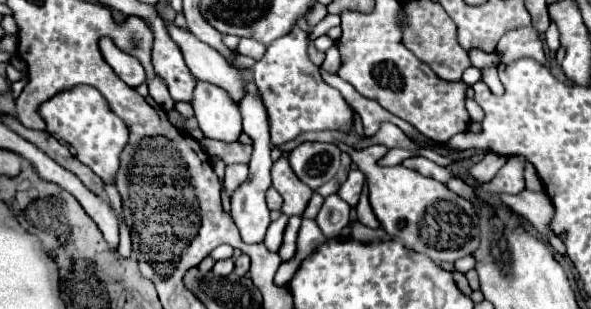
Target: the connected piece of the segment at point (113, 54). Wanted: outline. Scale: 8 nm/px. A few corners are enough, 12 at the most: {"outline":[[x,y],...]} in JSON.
{"outline":[[108,39],[100,51],[114,73],[130,87],[146,83],[142,63]]}

